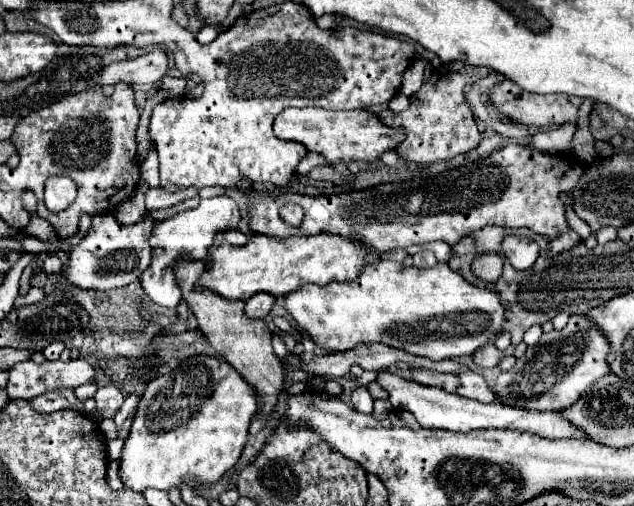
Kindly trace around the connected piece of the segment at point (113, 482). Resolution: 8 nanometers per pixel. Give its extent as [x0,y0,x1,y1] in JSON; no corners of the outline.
[107,461,123,489]

